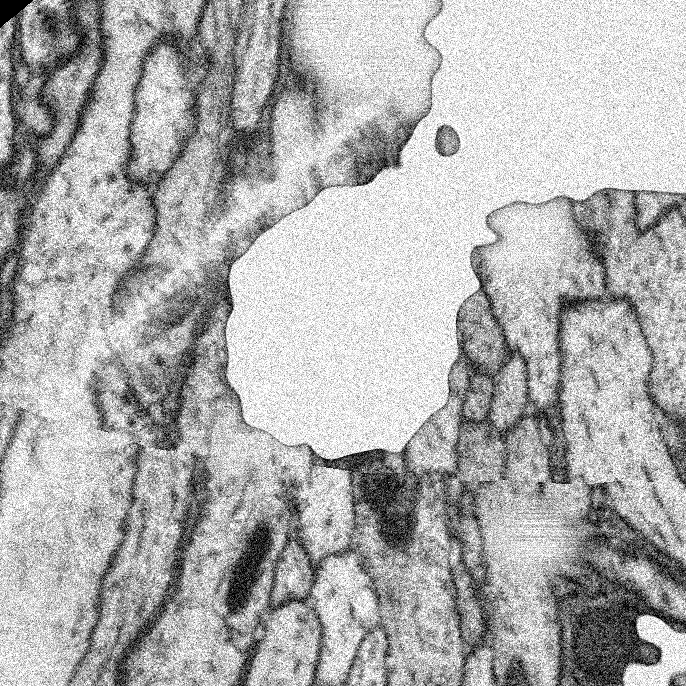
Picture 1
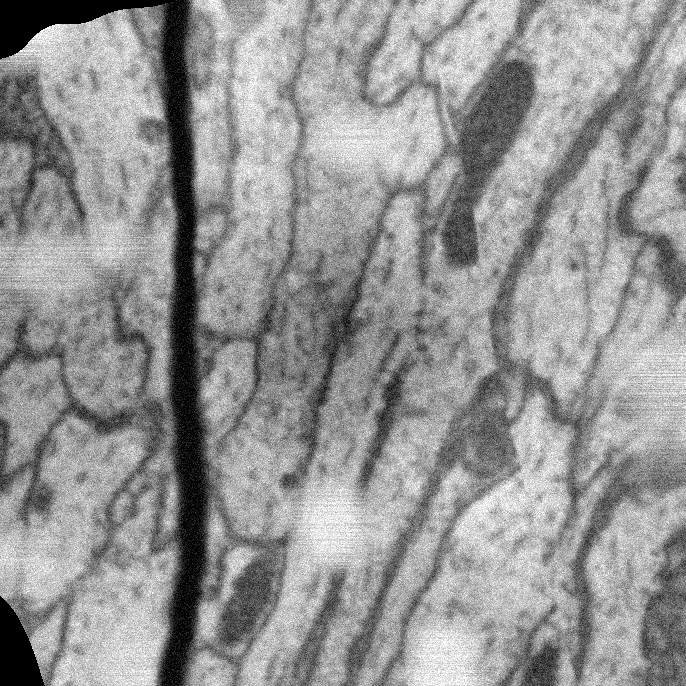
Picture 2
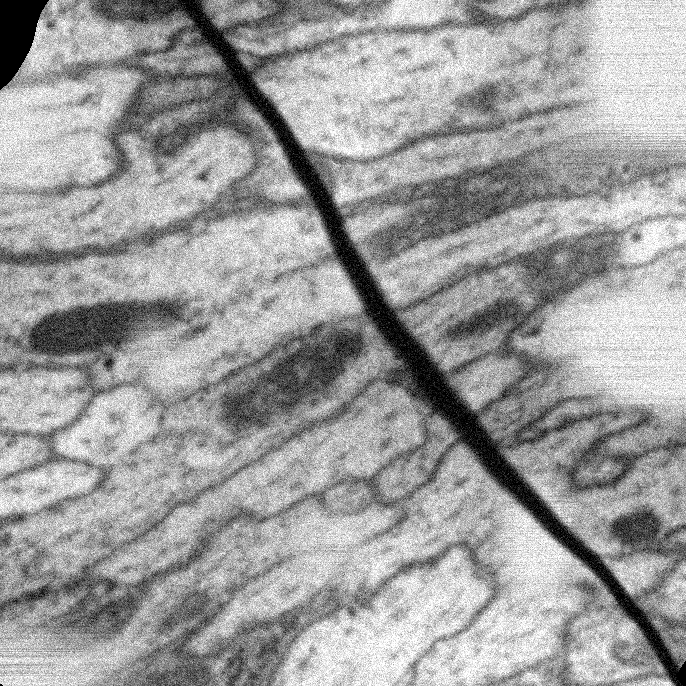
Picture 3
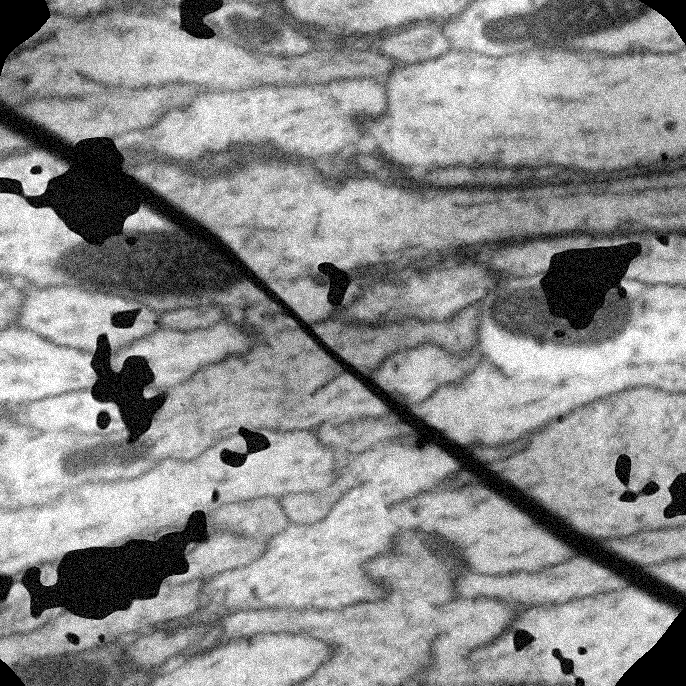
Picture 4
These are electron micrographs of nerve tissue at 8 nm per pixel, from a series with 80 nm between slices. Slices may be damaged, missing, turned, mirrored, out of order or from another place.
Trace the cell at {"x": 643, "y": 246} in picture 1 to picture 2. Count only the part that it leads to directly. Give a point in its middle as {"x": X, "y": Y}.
{"x": 72, "y": 310}

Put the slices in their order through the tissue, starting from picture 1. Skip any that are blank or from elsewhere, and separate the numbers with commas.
1, 3, 2, 4

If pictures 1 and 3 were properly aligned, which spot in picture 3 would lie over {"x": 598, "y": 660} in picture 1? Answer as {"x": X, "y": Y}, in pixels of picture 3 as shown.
{"x": 159, "y": 684}

